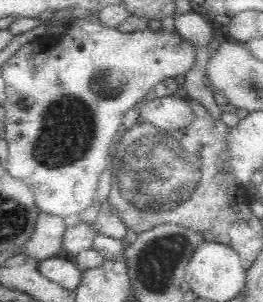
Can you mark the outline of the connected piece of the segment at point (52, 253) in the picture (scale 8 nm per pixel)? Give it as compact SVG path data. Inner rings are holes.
M37 211L38 221L31 239L21 246L21 254L39 258L40 260L64 256L63 237L67 230L63 217Z

